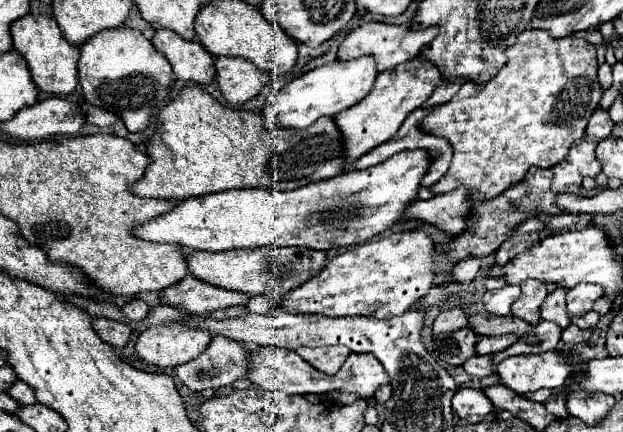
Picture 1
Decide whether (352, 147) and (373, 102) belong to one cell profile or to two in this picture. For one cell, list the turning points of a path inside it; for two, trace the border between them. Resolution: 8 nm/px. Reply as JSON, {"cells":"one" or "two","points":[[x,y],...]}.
{"cells":"one","points":[[355,125]]}

